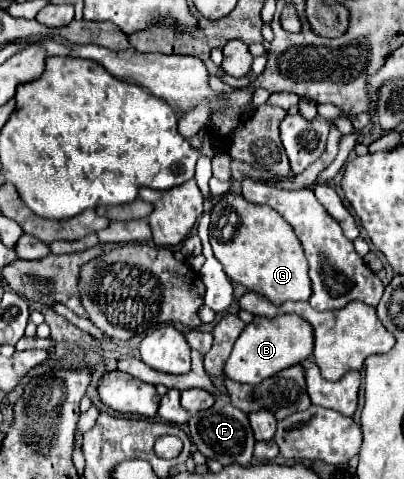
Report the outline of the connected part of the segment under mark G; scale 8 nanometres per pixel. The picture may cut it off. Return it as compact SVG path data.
M236 192L216 198L210 222L210 244L230 280L258 292L274 306L280 306L286 300L306 302L312 296L308 260L302 242L276 210L250 204Z

